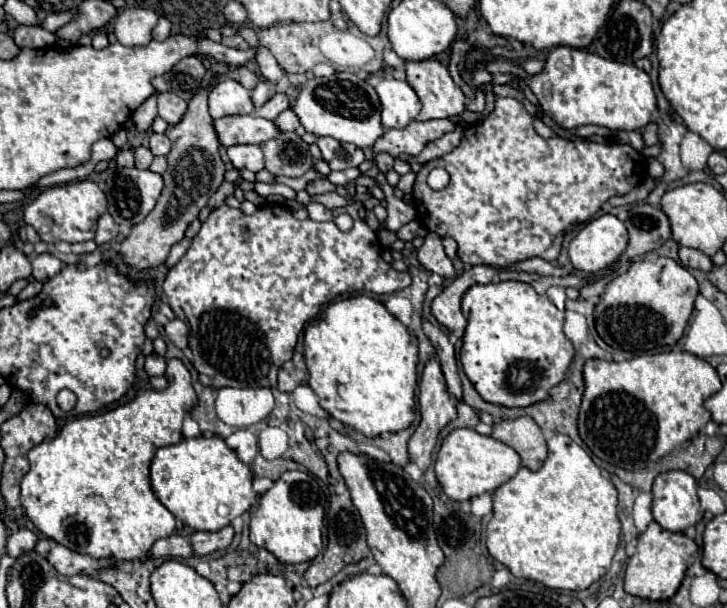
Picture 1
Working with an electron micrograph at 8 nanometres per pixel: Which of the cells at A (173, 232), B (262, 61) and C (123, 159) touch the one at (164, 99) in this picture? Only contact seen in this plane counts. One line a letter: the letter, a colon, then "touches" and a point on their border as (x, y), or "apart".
A: touches (183, 116)
B: apart
C: apart

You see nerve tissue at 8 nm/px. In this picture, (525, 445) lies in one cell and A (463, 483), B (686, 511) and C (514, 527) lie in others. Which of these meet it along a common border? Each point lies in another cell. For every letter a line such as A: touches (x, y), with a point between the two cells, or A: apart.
A: touches (509, 446)
B: apart
C: touches (543, 461)

